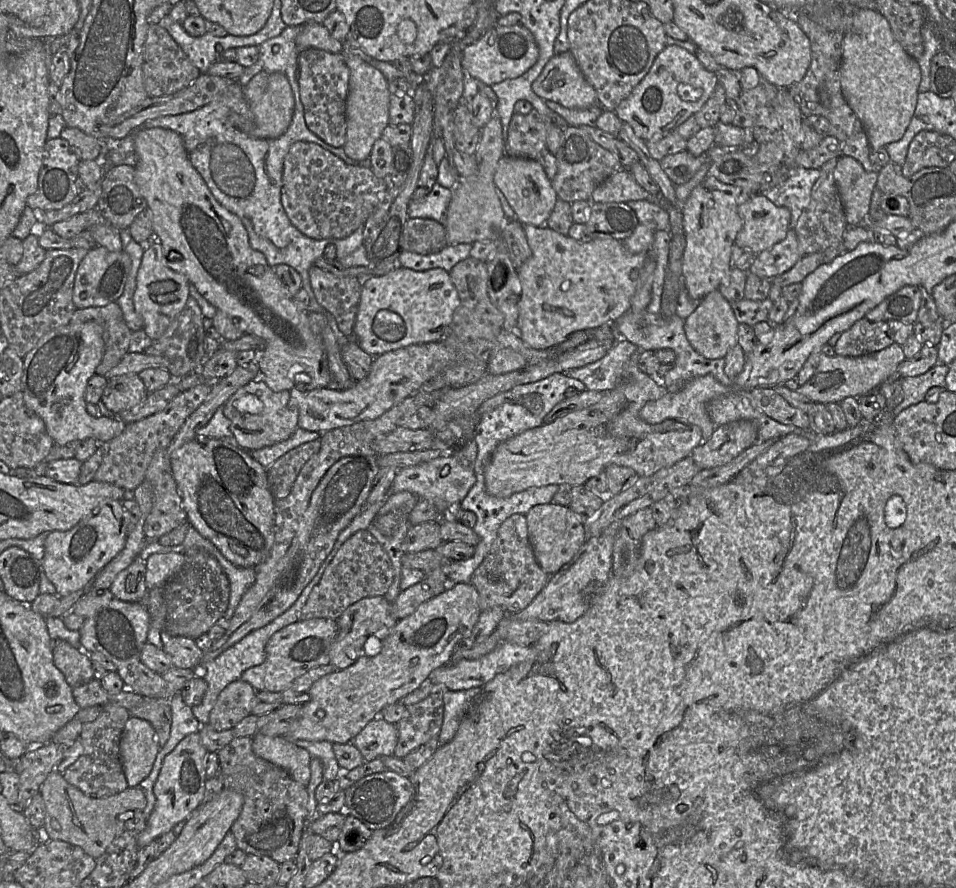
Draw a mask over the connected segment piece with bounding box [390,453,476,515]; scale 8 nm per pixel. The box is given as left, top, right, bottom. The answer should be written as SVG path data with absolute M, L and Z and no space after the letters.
M444 453L433 460L398 470L390 490L392 493L410 492L431 502L442 514L448 514L461 502L475 484L472 466L463 465L453 453Z

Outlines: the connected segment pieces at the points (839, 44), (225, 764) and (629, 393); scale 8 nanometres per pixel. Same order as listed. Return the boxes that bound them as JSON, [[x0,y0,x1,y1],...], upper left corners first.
[[777,11,883,173],[216,737,307,865],[485,351,704,498]]

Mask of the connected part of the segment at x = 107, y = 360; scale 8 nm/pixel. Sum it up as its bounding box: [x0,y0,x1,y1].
[70,302,132,376]

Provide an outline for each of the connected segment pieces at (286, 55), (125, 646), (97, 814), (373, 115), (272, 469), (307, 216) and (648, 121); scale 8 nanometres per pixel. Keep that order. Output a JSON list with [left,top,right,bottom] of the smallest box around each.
[[238,26,301,98],[73,589,173,699],[40,770,147,859],[343,54,391,163],[266,439,320,499],[281,142,388,238],[615,45,717,141]]

